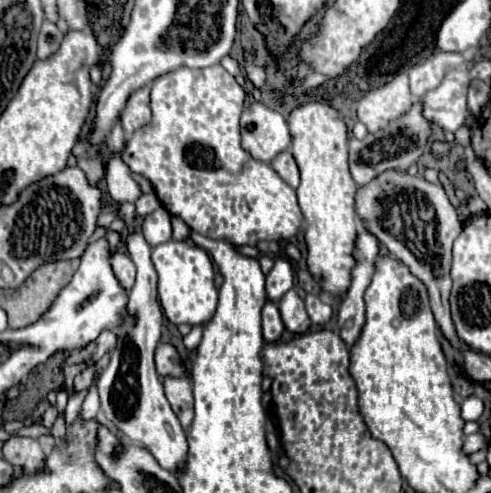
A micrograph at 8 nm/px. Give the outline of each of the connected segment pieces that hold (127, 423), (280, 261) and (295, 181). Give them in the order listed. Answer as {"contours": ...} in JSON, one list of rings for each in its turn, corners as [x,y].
{"contours":[[[[133,233],[125,239],[125,243],[137,267],[137,281],[129,291],[127,315],[117,329],[117,345],[111,351],[111,361],[97,383],[101,397],[101,415],[127,439],[143,443],[163,469],[177,471],[185,467],[187,439],[179,419],[165,399],[163,383],[159,381],[153,361],[163,323],[161,305],[157,301],[157,271],[151,263],[151,245],[143,235]]],[[[277,257],[275,267],[267,275],[267,283],[265,283],[267,299],[277,303],[291,287],[293,287],[293,269],[289,261],[285,261],[285,257]]],[[[285,151],[285,153],[279,153],[273,161],[271,161],[271,167],[277,171],[277,175],[287,183],[291,185],[293,189],[297,189],[299,185],[299,167],[291,155],[291,151]]]]}

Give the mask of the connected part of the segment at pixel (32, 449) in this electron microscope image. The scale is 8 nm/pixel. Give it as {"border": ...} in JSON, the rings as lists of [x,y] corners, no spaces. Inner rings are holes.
{"border":[[[11,435],[3,443],[3,457],[13,467],[21,467],[27,473],[35,473],[35,471],[45,467],[45,453],[43,453],[43,449],[39,447],[37,439],[29,439],[29,437]]]}

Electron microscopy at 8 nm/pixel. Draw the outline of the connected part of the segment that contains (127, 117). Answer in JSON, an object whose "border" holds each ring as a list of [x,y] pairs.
{"border":[[[141,87],[137,89],[123,113],[121,113],[121,125],[125,129],[125,137],[131,137],[131,133],[143,125],[147,125],[151,121],[151,107],[149,107],[149,87]]]}

